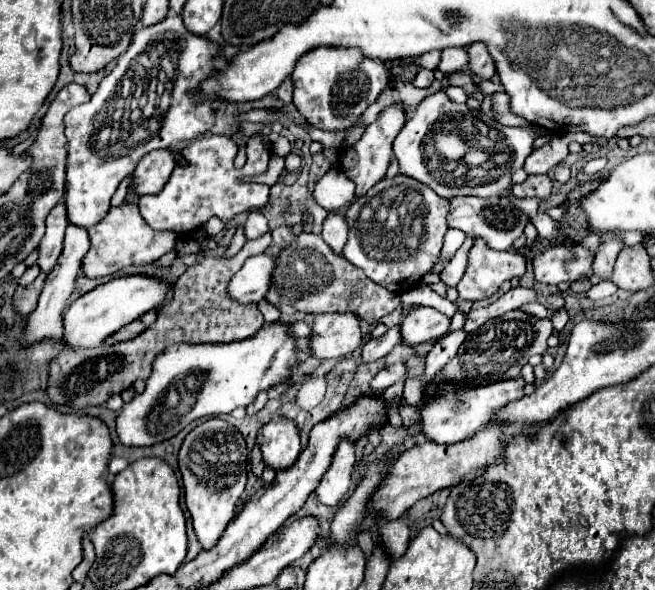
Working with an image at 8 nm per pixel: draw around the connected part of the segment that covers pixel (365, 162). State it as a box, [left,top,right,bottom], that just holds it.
[339,105,405,197]

